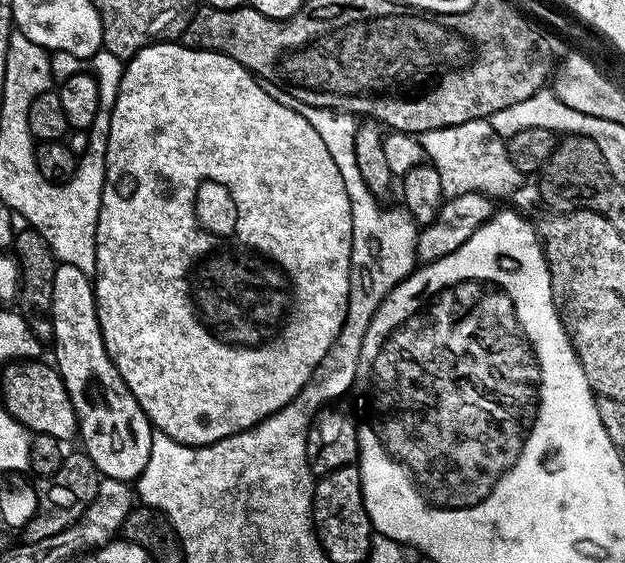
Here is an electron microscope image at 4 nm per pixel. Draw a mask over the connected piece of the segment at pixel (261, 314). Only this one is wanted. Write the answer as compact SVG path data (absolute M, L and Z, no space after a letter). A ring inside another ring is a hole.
M154 42L154 43L151 43L151 44L149 44L149 45L147 45L147 46L146 46L146 47L145 47L145 48L141 48L141 49L139 49L139 50L138 50L138 52L137 52L137 53L136 53L136 54L135 54L135 55L134 55L134 56L132 56L132 57L131 57L131 58L130 58L130 59L129 59L129 60L128 60L128 61L127 61L127 63L126 63L126 64L125 64L125 65L124 65L124 68L125 68L125 73L123 73L123 74L122 74L122 76L121 76L121 81L119 81L119 82L117 82L117 81L116 81L116 84L115 84L115 87L116 87L116 90L117 90L117 97L116 97L116 98L115 98L115 106L114 106L114 107L113 107L113 108L112 108L112 109L111 109L111 111L110 111L110 113L109 113L109 137L108 137L108 138L107 138L107 154L106 154L106 155L105 155L105 185L104 185L104 186L103 186L103 194L102 194L102 195L101 195L101 205L100 205L100 206L99 206L99 222L98 222L98 223L97 223L97 271L96 271L96 273L95 273L95 279L94 279L94 280L93 280L93 281L92 281L92 286L93 286L93 296L94 296L94 298L95 298L95 299L96 299L96 300L97 300L97 321L98 321L98 322L99 322L99 326L100 326L100 327L101 327L101 337L102 337L102 338L103 338L103 342L104 342L104 343L105 343L105 349L106 349L106 350L107 350L107 354L108 354L108 355L109 355L109 357L110 357L110 358L111 358L111 362L112 362L112 363L113 363L113 365L114 365L114 366L115 366L115 370L119 370L119 374L120 374L120 375L121 375L121 377L122 377L122 378L123 378L123 382L124 382L124 383L125 383L125 385L126 385L126 386L127 386L127 387L128 387L128 388L129 388L129 393L130 393L130 394L132 394L132 395L133 395L133 396L134 396L134 398L136 398L136 400L137 400L137 401L138 401L138 402L139 402L139 406L140 406L140 407L141 407L141 408L142 408L142 410L144 410L144 412L145 412L145 417L147 417L147 419L149 419L149 423L150 423L150 424L152 424L152 425L153 425L153 427L154 427L154 429L156 429L156 431L157 431L157 432L158 432L158 433L160 433L160 435L162 435L162 436L166 436L166 437L167 437L167 438L171 438L171 439L172 439L172 440L174 440L174 441L175 441L175 442L179 442L179 443L180 443L180 444L195 444L195 445L198 445L198 444L213 444L213 443L214 443L214 442L216 442L216 441L217 441L217 440L222 440L222 439L223 439L223 438L227 438L227 437L228 437L228 436L230 436L230 435L231 435L231 434L235 434L235 433L236 433L236 432L242 432L242 431L243 431L243 430L247 430L247 429L248 429L248 428L256 428L256 427L257 427L257 424L258 424L258 422L259 422L259 421L260 421L260 420L262 420L262 419L263 419L263 418L267 418L267 417L268 417L268 416L270 416L270 415L271 415L271 414L275 414L275 413L276 413L276 412L277 412L277 411L278 411L278 410L280 410L280 408L282 408L282 407L283 407L283 406L287 406L287 402L291 402L291 401L292 401L292 400L294 400L294 399L295 399L295 398L296 398L296 396L297 396L297 395L298 395L298 394L299 394L299 390L301 390L301 389L302 389L302 388L303 388L303 386L304 386L304 385L305 385L305 383L306 383L306 382L308 382L308 381L309 381L309 379L310 379L310 377L312 377L312 376L313 376L313 371L315 371L315 369L316 369L316 368L317 368L317 366L318 366L318 364L319 364L319 362L320 362L320 361L321 361L321 360L322 360L322 358L324 358L324 356L325 356L325 354L326 354L326 352L327 352L327 350L328 350L328 349L329 349L329 347L330 347L330 346L331 346L331 345L332 345L332 344L333 344L333 342L334 342L334 340L335 340L335 338L336 338L336 337L337 337L337 331L338 331L338 330L339 330L339 329L341 329L341 323L342 323L342 321L344 321L344 320L345 320L345 310L346 310L346 308L347 308L347 302L348 302L348 301L349 301L349 251L350 251L350 250L351 250L351 202L350 202L350 201L349 201L349 199L348 199L348 198L347 198L347 190L346 190L346 189L345 189L345 187L344 187L344 186L343 186L343 174L339 174L339 166L335 166L335 162L334 162L334 160L332 160L332 158L331 158L331 154L330 154L330 153L329 153L329 152L328 152L328 151L327 151L327 145L326 145L326 144L325 144L325 143L324 143L324 142L323 142L323 138L319 138L319 133L317 133L317 132L316 132L316 131L315 131L315 126L311 126L311 122L307 122L307 118L303 118L303 114L299 114L299 113L298 113L298 112L297 112L297 110L296 110L296 109L295 109L295 108L292 108L292 107L291 107L291 106L283 106L283 102L279 102L279 101L278 101L278 100L276 100L276 99L275 99L275 98L271 98L271 94L267 94L267 90L263 90L263 86L262 86L262 85L261 85L261 81L260 81L260 79L258 79L258 77L256 77L256 76L254 76L254 75L253 75L253 73L251 73L251 72L248 72L248 71L247 71L247 69L246 69L246 68L244 68L244 66L242 66L242 65L241 65L241 64L240 64L240 63L239 63L239 62L235 62L235 61L234 61L234 60L232 60L232 59L231 59L231 57L229 57L229 56L224 56L224 54L222 54L222 52L208 52L208 51L207 51L207 50L203 50L203 49L202 49L202 48L189 48L189 47L188 47L188 46L186 46L186 44L182 44L182 43L180 43L180 42Z

